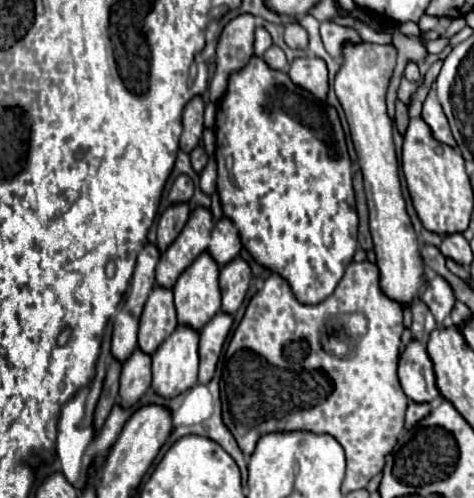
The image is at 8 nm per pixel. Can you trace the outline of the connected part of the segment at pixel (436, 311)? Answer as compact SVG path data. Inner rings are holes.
M441 276L431 280L429 288L425 290L425 294L421 298L429 306L429 310L433 312L437 324L443 324L449 318L449 314L453 310L453 304L455 304L453 290Z

